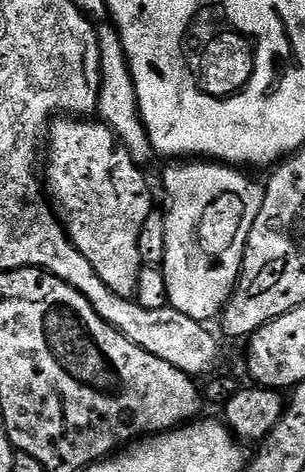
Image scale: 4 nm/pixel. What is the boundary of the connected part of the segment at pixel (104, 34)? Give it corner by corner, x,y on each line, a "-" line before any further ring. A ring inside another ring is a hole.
102,24
97,27
98,47
100,48
100,72
102,73
102,87
98,97
98,109
101,121
109,126
110,131
122,141
128,148
132,160
139,164
146,164
149,158
155,157
152,144
148,140
148,132
142,123
142,117
138,114
138,101
136,100
136,88
132,80
130,65
124,52
124,44
120,40
118,31
113,25

